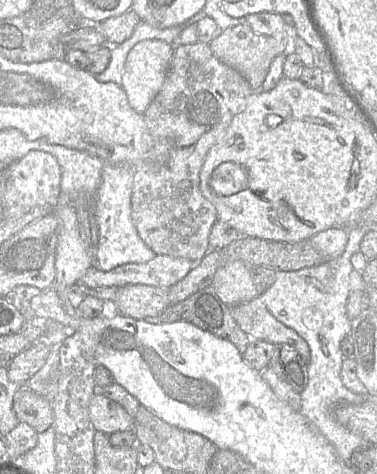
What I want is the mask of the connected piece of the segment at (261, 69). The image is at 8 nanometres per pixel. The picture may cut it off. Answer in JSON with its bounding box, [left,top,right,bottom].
[209,24,290,92]

